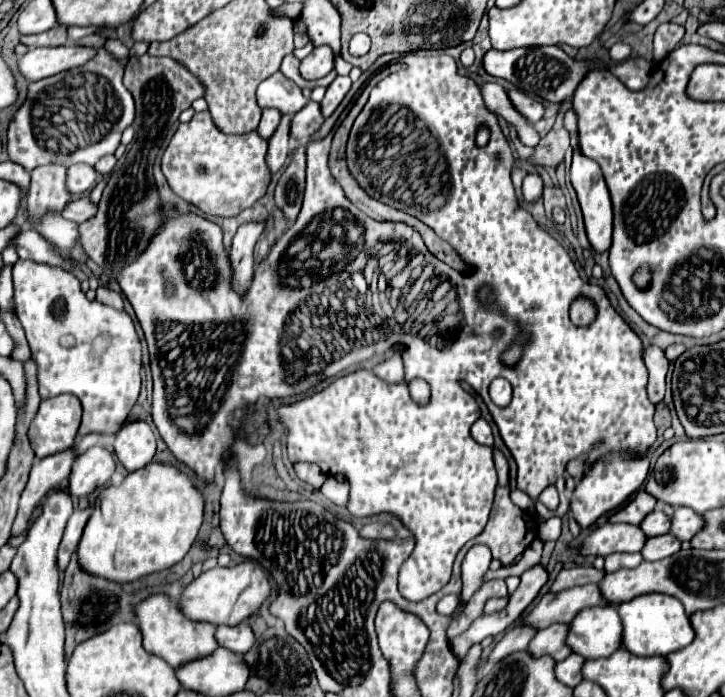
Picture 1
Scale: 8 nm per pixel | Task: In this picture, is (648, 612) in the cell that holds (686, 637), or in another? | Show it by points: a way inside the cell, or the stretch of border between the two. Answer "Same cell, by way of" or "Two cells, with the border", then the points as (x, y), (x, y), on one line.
Same cell, by way of (667, 631)

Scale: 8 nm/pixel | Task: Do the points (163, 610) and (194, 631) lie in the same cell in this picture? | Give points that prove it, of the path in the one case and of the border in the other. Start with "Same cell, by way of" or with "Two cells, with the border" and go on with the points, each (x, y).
Same cell, by way of (176, 629)

